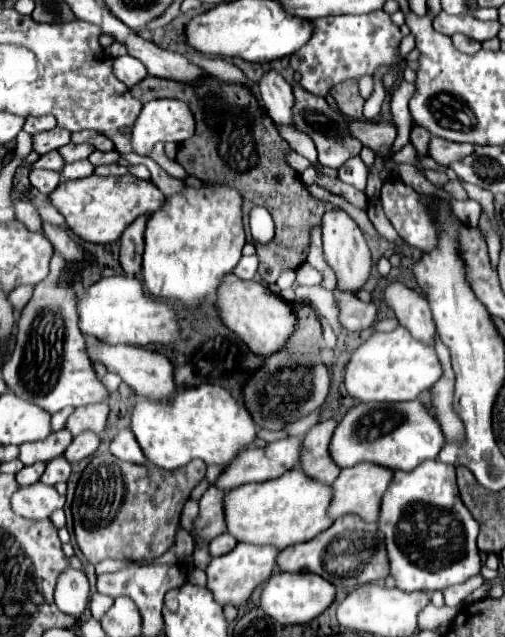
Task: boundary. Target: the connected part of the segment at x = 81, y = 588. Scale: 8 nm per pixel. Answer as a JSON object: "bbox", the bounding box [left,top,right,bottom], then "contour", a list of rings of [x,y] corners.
{"bbox":[55,568,89,618],"contour":[[[67,568],[61,574],[61,578],[57,580],[55,604],[59,606],[59,610],[63,610],[75,618],[81,618],[83,610],[87,606],[87,598],[89,598],[87,576],[81,570]]]}

